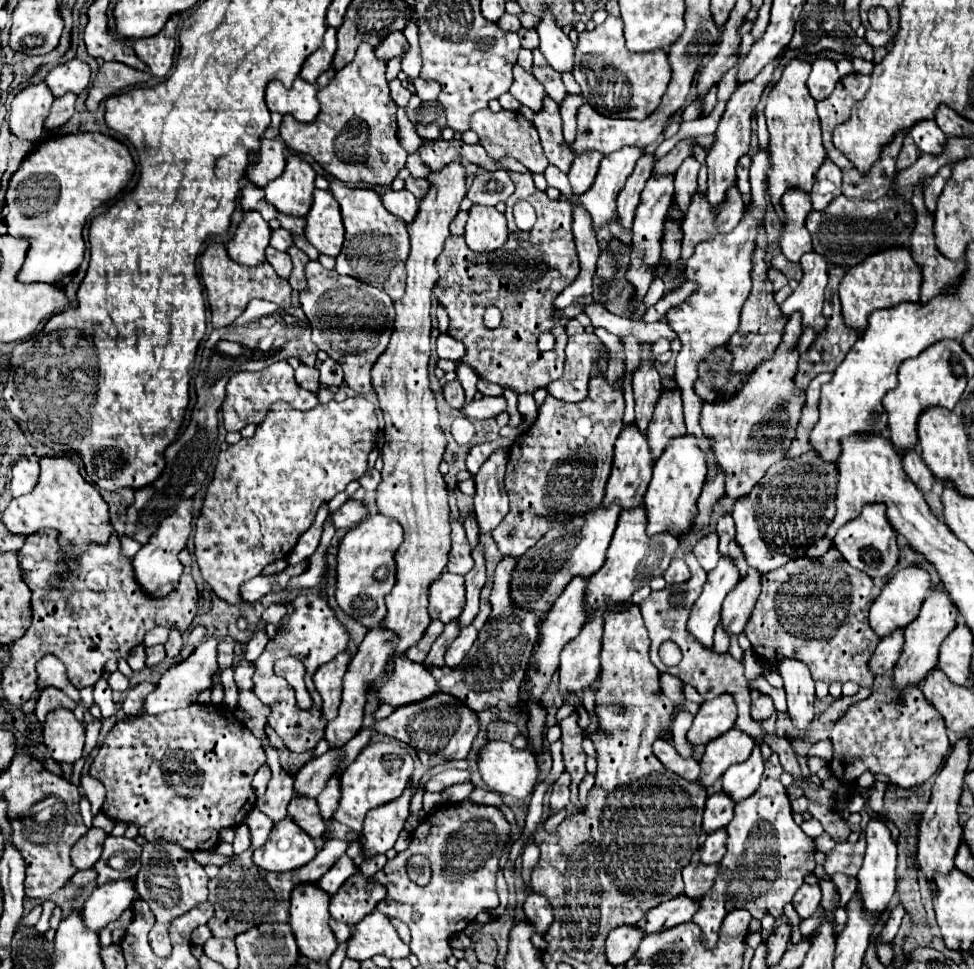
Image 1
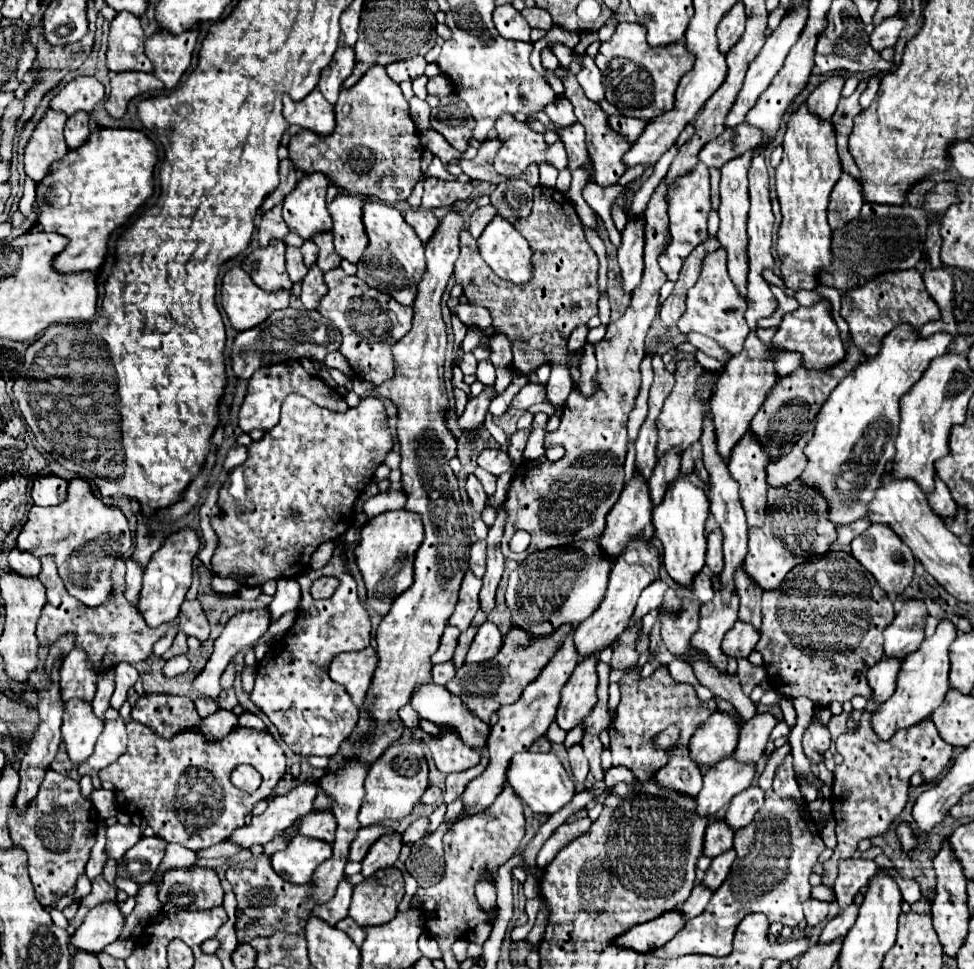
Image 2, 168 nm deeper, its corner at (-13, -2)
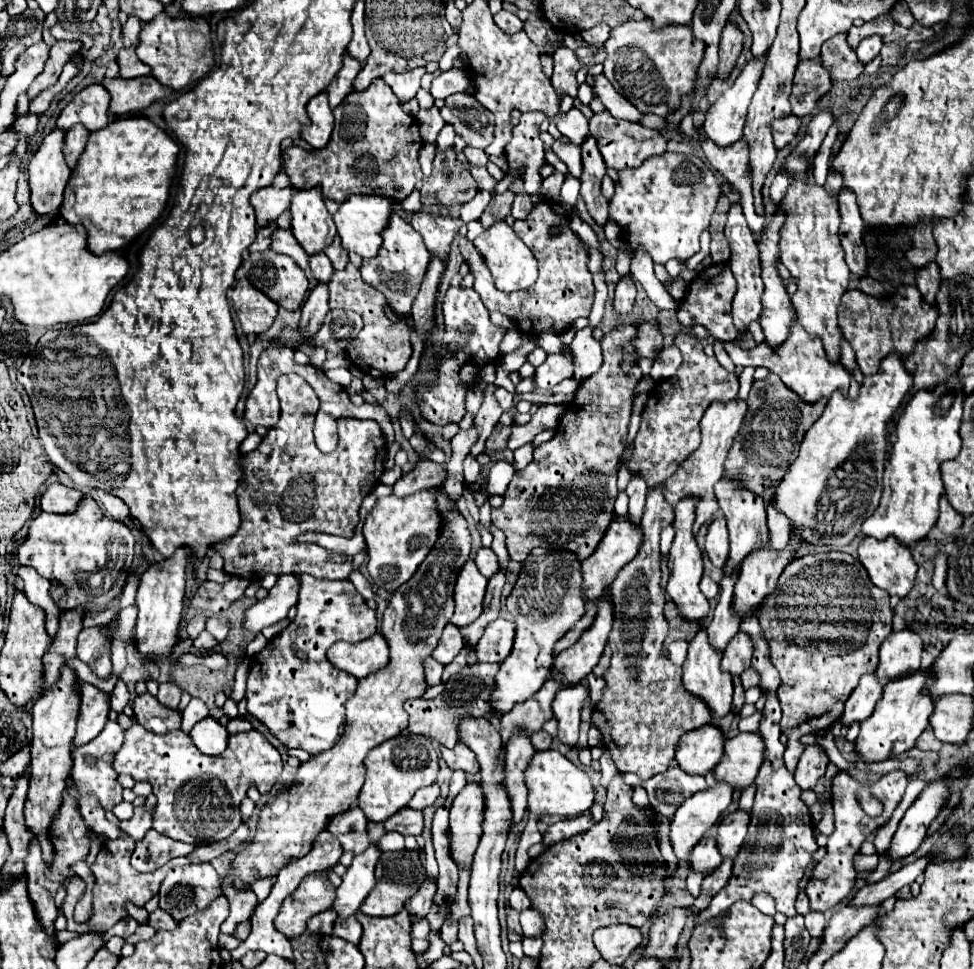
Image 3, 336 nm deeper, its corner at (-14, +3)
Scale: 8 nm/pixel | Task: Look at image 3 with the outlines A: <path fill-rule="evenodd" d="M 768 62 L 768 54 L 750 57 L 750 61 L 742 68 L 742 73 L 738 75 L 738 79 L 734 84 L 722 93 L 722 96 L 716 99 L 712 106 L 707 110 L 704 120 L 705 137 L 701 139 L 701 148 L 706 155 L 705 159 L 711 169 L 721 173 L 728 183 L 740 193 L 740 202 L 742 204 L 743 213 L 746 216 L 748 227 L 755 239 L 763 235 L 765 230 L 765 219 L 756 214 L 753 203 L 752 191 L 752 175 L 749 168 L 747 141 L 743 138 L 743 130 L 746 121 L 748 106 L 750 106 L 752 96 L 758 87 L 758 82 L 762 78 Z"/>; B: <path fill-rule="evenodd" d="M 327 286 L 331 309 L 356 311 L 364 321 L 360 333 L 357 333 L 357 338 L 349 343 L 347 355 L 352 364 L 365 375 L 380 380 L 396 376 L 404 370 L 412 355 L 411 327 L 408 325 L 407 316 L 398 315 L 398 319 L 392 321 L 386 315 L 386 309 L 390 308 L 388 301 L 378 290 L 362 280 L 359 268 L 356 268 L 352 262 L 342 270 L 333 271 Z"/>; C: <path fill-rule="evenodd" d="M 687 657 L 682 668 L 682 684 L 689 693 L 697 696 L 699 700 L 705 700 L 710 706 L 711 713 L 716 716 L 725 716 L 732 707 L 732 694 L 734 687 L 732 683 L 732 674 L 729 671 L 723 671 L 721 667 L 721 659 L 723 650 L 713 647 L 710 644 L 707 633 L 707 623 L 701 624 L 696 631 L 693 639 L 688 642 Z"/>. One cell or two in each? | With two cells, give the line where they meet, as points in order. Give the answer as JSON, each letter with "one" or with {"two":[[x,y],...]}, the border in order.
{"A":{"two":[[705,137],[708,137],[722,147],[739,138],[743,138]]},"B":"one","C":"one"}

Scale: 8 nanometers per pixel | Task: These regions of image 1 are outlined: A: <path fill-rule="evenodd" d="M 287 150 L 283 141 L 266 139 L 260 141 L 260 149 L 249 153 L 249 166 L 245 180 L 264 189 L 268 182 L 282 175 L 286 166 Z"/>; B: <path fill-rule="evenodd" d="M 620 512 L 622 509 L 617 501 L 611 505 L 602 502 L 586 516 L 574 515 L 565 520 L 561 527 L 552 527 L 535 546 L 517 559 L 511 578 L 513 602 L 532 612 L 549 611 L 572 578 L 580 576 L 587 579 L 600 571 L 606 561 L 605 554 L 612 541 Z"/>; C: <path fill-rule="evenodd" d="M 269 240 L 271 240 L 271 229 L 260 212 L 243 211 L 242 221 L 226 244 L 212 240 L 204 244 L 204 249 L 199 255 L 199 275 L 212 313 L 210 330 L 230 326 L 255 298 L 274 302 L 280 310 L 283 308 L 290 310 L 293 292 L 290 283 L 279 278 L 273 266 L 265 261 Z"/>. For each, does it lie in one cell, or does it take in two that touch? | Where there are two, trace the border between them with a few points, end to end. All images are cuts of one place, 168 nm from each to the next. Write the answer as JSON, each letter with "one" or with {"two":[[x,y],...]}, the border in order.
{"A":"one","B":"one","C":{"two":[[225,244],[224,247],[227,254],[240,264],[256,265],[264,261]]}}

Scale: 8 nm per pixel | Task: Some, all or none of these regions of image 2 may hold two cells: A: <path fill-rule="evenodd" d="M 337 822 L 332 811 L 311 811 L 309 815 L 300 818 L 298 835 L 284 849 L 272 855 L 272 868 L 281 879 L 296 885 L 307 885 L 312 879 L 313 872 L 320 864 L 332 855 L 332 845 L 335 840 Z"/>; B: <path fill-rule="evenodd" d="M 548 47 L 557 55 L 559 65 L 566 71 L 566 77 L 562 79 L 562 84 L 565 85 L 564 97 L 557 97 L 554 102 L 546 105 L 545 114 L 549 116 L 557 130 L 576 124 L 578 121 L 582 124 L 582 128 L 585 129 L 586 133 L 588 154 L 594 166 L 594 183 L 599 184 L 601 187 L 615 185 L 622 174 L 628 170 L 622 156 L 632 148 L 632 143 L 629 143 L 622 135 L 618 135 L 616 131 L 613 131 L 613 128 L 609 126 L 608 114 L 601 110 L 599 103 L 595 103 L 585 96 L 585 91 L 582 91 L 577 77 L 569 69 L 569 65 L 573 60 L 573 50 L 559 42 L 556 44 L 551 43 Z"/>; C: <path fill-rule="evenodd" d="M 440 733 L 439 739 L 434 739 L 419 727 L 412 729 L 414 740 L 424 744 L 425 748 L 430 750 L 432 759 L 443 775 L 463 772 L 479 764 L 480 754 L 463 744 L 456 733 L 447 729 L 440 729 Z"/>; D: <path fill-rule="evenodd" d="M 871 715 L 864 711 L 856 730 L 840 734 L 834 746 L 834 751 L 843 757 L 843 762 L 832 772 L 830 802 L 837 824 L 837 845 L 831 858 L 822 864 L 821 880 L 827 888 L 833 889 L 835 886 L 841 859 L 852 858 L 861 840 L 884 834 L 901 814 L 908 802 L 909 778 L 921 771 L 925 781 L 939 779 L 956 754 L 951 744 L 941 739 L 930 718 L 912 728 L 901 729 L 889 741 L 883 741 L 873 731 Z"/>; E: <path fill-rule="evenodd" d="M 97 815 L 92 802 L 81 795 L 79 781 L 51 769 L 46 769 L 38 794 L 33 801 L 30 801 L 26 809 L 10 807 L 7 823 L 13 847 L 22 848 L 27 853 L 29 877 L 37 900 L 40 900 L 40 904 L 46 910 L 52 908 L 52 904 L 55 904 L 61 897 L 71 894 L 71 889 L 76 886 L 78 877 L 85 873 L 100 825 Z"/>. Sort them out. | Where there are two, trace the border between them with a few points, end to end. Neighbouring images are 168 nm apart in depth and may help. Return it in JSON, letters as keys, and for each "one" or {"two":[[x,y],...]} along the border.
{"A":{"two":[[299,834],[322,839],[331,845]]},"B":{"two":[[564,96],[572,105],[574,116],[578,120]]},"C":"one","D":"one","E":"one"}

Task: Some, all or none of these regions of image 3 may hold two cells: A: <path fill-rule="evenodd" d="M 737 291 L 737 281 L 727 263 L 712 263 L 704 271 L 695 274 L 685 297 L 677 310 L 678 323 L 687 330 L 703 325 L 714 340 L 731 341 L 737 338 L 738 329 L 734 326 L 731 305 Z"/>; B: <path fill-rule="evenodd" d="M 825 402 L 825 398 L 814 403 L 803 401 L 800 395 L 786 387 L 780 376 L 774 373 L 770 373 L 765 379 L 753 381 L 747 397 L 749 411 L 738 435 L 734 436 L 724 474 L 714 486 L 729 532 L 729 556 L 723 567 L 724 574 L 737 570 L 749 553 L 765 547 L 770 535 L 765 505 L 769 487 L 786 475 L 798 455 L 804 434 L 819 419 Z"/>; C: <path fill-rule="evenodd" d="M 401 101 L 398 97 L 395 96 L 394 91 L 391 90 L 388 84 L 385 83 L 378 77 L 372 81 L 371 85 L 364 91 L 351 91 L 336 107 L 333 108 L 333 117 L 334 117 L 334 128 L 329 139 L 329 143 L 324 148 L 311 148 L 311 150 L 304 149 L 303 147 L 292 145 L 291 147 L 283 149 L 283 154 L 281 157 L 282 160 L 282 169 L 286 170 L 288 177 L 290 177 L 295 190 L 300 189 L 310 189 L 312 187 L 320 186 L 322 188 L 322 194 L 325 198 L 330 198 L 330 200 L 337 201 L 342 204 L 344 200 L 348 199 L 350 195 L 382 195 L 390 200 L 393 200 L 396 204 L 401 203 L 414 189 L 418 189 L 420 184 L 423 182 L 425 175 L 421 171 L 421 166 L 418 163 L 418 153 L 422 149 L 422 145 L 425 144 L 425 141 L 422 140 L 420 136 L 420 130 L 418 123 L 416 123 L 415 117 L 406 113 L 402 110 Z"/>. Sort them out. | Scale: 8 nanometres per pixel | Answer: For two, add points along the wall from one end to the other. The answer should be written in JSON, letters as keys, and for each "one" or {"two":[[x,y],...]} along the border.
{"A":"one","B":{"two":[[723,476],[737,476],[747,487],[765,497]]},"C":"one"}

